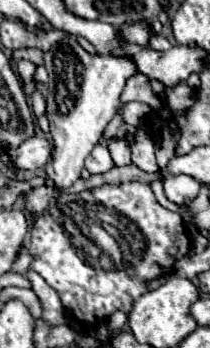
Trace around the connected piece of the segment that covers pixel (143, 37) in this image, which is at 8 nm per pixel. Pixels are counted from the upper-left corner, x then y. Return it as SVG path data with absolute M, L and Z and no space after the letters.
M133 23L133 25L123 25L117 29L117 33L121 33L121 37L125 37L125 41L133 43L133 45L149 45L149 37L151 37L151 29L147 23Z

